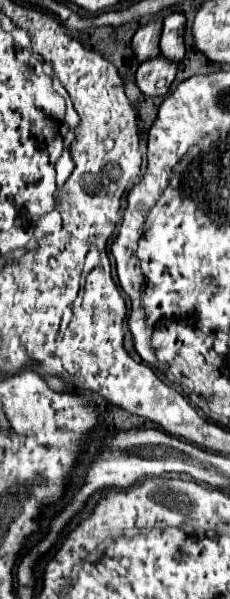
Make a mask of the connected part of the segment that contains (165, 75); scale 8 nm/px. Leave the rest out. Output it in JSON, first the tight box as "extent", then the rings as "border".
{"extent":[136,57,178,97],"border":[[[164,57],[150,59],[142,63],[136,71],[136,85],[144,97],[162,97],[170,91],[170,85],[176,77],[178,65],[168,63]]]}

